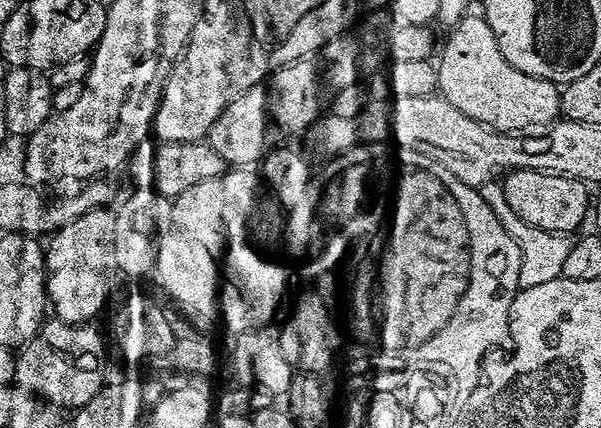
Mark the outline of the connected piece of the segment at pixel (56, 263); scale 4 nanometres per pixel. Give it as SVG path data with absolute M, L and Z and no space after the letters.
M110 207L94 208L81 218L69 222L50 237L51 245L45 248L47 265L47 298L54 315L67 324L85 324L94 321L94 316L103 308L107 300L107 291L111 284L107 281L107 268L115 268L113 254L113 230L115 229L115 212Z

